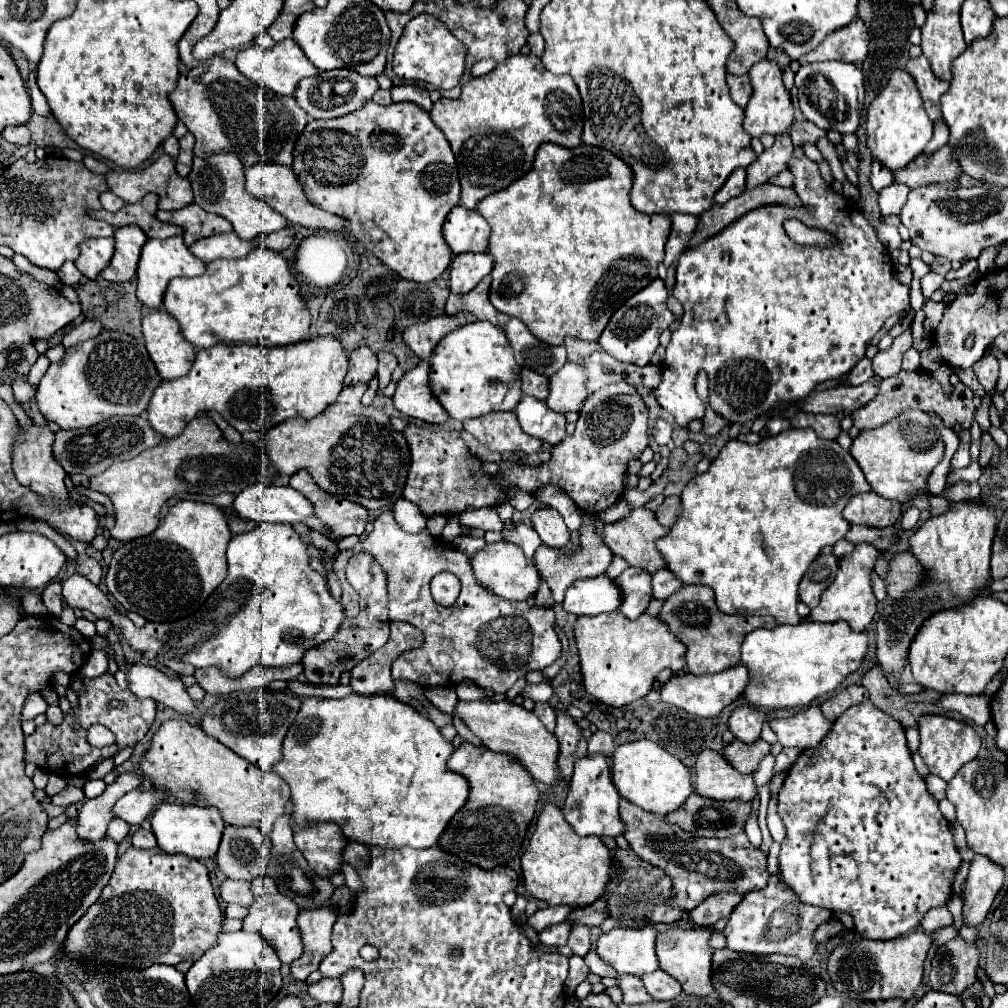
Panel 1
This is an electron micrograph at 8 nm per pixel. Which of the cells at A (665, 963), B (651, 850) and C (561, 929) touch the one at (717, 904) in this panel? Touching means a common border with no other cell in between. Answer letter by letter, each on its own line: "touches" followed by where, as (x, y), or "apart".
A: touches (703, 928)
B: touches (714, 894)
C: apart

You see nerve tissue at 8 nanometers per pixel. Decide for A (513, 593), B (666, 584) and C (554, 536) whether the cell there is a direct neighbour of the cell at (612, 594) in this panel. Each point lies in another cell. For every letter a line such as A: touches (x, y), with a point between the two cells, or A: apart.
A: apart
B: apart
C: apart

